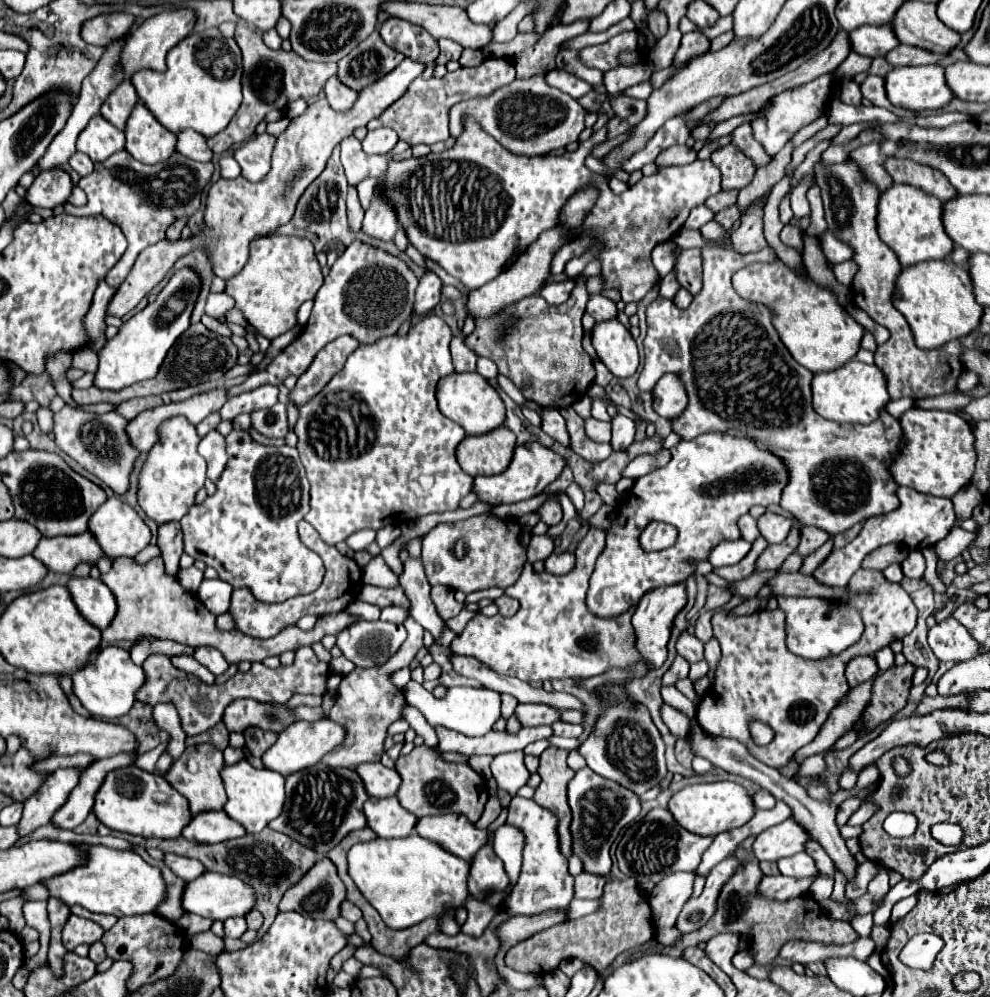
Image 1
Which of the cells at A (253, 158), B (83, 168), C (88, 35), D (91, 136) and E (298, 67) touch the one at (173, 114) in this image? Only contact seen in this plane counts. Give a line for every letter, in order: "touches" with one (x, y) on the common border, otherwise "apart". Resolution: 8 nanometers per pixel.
A: apart
B: apart
C: apart
D: apart
E: touches (240, 86)

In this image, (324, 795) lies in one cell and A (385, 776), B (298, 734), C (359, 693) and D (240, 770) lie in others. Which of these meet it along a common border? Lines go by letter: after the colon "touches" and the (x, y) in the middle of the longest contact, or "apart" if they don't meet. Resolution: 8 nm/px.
A: touches (362, 782)
B: touches (303, 768)
C: touches (337, 766)
D: touches (282, 803)

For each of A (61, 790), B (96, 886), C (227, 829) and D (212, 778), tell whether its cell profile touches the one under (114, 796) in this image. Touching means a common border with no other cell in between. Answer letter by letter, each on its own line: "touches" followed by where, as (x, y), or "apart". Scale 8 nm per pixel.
A: apart
B: apart
C: touches (185, 826)
D: touches (180, 794)

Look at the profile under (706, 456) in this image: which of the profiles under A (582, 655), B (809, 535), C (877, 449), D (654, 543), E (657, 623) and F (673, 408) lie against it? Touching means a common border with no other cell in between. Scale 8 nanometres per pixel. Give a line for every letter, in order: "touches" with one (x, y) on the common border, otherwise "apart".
A: touches (588, 585)
B: apart
C: touches (757, 445)
D: touches (663, 548)
E: touches (656, 587)
F: apart

